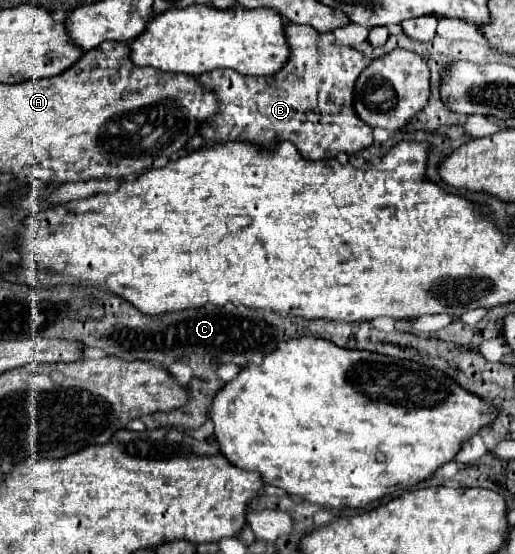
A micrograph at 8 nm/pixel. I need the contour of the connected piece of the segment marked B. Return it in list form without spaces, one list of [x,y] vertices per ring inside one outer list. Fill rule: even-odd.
[[[286,24],[286,38],[292,48],[284,70],[270,78],[250,78],[234,70],[212,70],[198,80],[216,92],[220,112],[206,120],[200,134],[206,140],[244,140],[266,148],[290,140],[306,160],[330,160],[338,152],[354,154],[372,144],[372,128],[358,120],[352,108],[352,92],[358,74],[368,64],[366,58],[340,46],[334,34],[318,34],[312,26]]]

